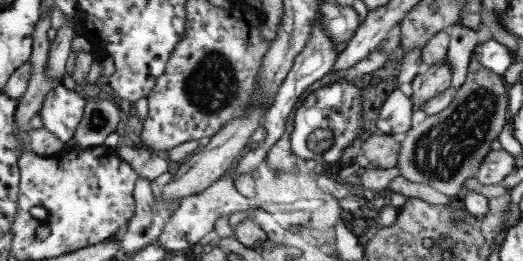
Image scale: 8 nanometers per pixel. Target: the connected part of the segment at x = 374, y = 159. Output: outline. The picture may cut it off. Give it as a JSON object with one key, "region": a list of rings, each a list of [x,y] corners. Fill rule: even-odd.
{"region":[[[378,132],[368,138],[362,153],[372,162],[372,166],[391,169],[400,164],[402,142],[398,142],[394,135]]]}

